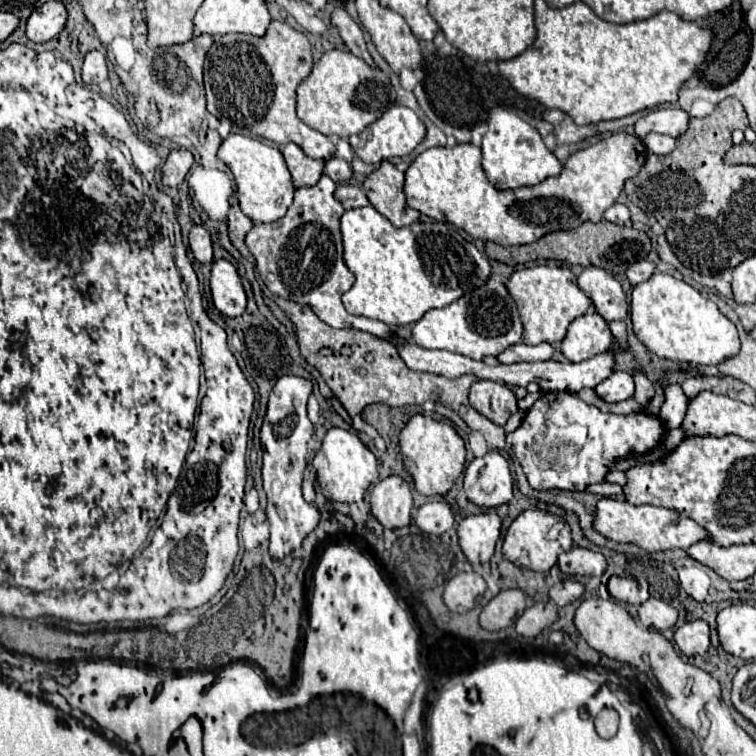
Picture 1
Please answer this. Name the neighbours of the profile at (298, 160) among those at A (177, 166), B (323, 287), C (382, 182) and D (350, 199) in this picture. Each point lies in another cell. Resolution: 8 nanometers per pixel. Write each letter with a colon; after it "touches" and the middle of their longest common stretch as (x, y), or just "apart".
A: apart
B: touches (311, 185)
C: apart
D: apart

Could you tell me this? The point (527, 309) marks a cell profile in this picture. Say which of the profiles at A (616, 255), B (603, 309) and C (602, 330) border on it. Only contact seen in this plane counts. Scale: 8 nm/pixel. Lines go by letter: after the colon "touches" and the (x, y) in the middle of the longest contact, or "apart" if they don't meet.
A: touches (544, 258)
B: touches (583, 291)
C: touches (570, 322)

